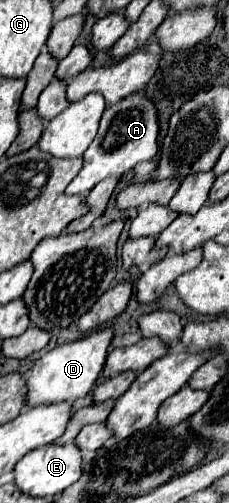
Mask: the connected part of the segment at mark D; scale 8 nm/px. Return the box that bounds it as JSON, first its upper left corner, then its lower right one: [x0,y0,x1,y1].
[27,328,113,406]

